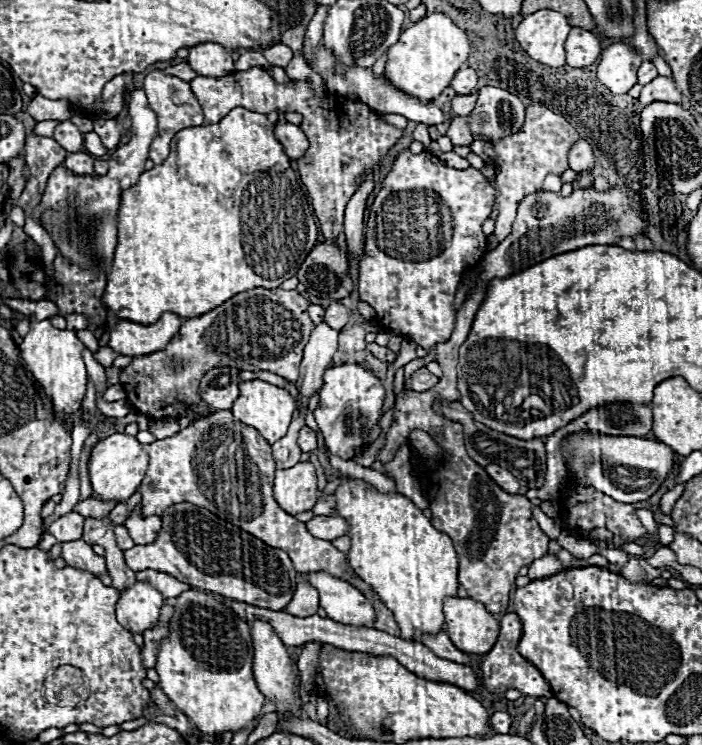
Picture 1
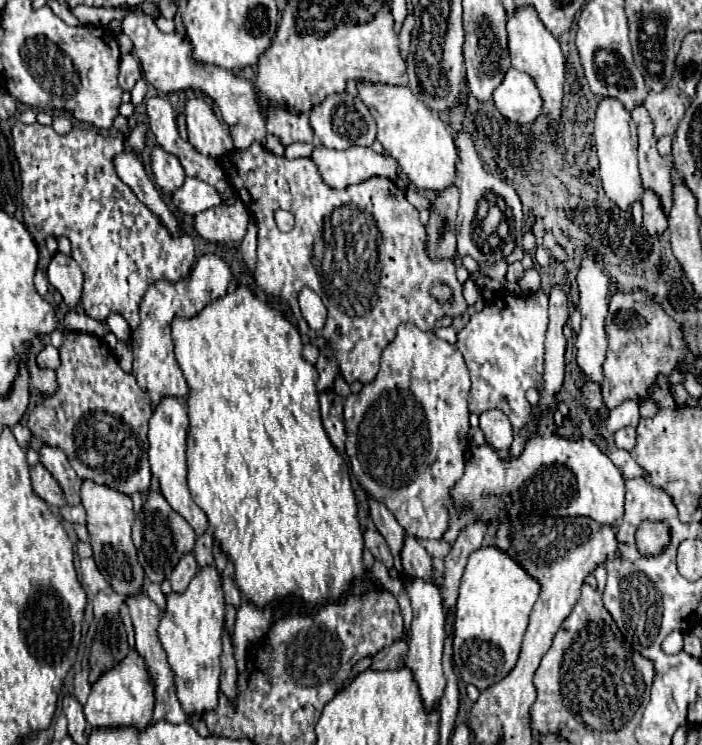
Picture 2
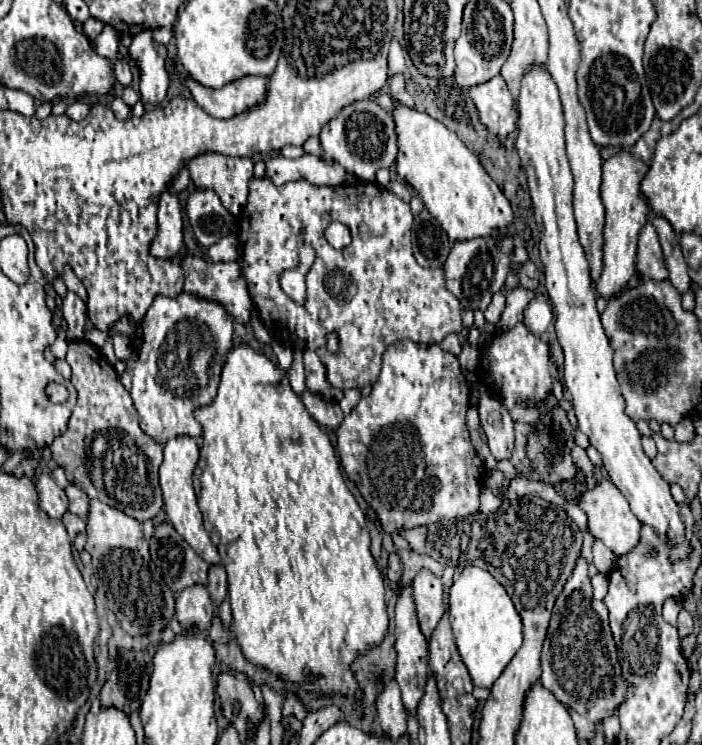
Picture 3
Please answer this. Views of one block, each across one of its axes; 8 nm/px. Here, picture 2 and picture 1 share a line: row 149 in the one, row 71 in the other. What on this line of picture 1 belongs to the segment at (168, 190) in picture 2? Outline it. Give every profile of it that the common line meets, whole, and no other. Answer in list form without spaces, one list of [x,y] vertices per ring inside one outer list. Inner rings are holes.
[[[162,70],[150,72],[150,74],[146,76],[146,80],[144,80],[142,90],[146,92],[148,104],[150,104],[150,108],[156,112],[156,120],[158,120],[158,132],[156,132],[156,138],[152,140],[152,144],[150,144],[148,156],[150,156],[150,160],[152,160],[154,164],[160,164],[160,162],[164,162],[166,156],[168,156],[170,138],[172,138],[176,132],[184,130],[184,128],[202,126],[202,124],[204,124],[204,114],[202,114],[202,110],[200,110],[200,104],[196,102],[196,96],[192,94],[188,82],[184,82],[184,80],[176,78],[176,76],[168,76],[168,74],[164,74]]]

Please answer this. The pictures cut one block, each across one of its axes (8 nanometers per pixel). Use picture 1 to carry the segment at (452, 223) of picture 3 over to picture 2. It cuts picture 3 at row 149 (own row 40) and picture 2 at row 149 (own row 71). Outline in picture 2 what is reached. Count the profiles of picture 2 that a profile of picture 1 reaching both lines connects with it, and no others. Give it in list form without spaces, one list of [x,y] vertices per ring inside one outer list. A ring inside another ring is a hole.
[[[358,84],[362,102],[370,108],[378,124],[378,140],[384,146],[386,154],[392,156],[400,170],[416,188],[428,188],[436,194],[450,188],[456,180],[456,144],[454,134],[440,116],[432,116],[432,110],[426,108],[406,86],[386,86],[386,84]]]

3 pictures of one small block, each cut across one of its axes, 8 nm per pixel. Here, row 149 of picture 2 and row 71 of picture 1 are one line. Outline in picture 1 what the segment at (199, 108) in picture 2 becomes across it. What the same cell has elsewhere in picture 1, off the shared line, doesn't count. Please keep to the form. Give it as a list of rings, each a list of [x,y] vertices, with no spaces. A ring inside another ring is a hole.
[[[214,42],[192,46],[190,56],[188,56],[188,64],[192,66],[192,70],[196,70],[198,76],[222,78],[224,74],[234,72],[232,54]]]

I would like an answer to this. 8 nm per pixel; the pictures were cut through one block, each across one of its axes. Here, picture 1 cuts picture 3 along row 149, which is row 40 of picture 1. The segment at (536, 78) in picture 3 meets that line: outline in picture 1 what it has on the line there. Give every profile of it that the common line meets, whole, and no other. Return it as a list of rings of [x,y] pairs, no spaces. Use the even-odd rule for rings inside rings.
[[[538,10],[524,16],[516,28],[516,40],[536,62],[560,68],[564,66],[564,42],[570,32],[566,16],[554,10]]]

